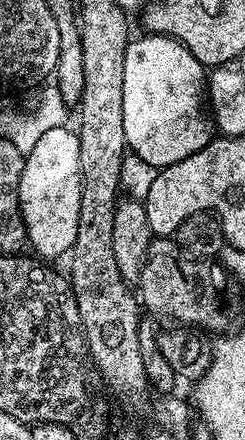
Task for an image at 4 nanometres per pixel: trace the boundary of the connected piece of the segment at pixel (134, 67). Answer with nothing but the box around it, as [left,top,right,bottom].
[121,33,213,169]

